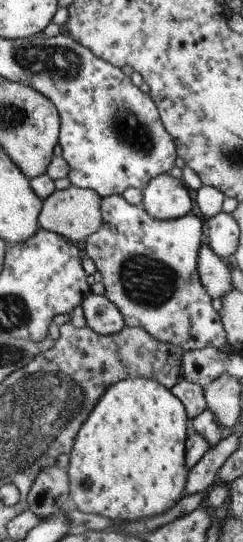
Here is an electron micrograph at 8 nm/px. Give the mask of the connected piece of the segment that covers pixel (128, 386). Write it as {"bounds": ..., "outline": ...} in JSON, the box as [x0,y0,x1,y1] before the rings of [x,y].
{"bounds":[67,378,189,523],"outline":[[[127,378],[109,386],[89,412],[71,447],[67,473],[71,483],[69,496],[76,508],[118,523],[149,519],[175,506],[185,497],[189,473],[185,458],[187,420],[184,404],[161,382]]]}

